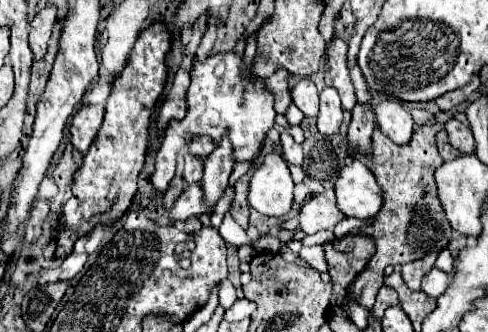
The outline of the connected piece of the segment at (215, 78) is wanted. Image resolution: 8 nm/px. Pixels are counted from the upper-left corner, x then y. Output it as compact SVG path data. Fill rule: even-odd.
M208 56L202 62L194 62L192 84L188 88L188 112L184 120L172 120L166 128L162 146L156 154L156 168L150 176L150 184L156 192L166 192L174 172L176 172L176 154L186 144L188 136L196 132L208 132L216 144L224 132L230 132L236 160L254 160L260 154L266 132L274 126L274 96L264 88L264 84L252 84L250 68L246 76L240 74L242 56Z

